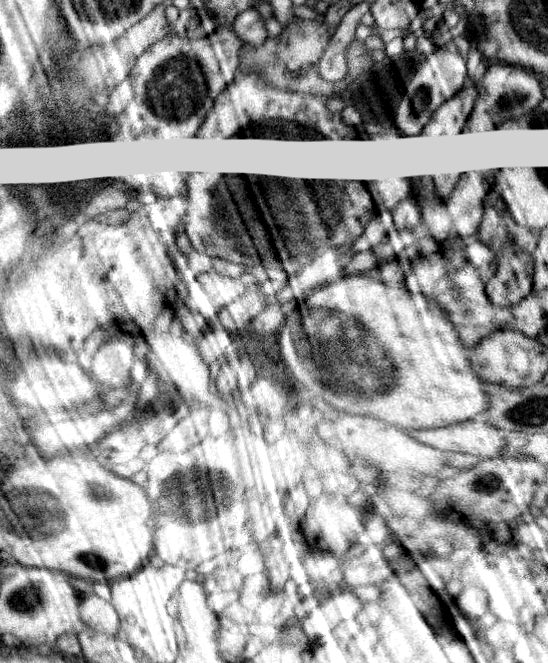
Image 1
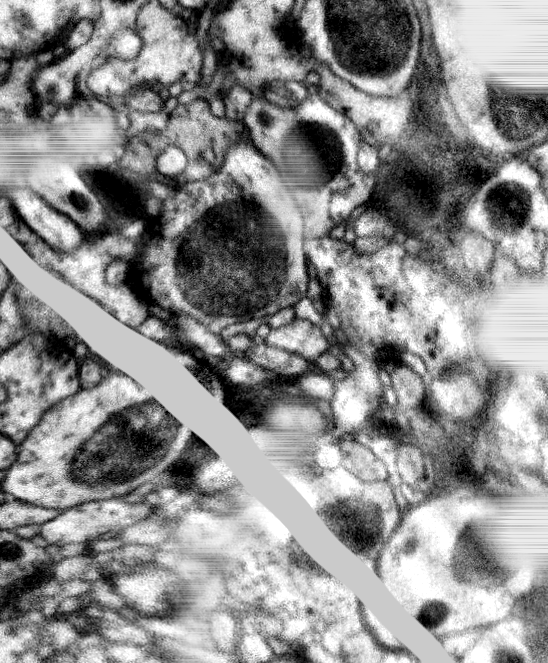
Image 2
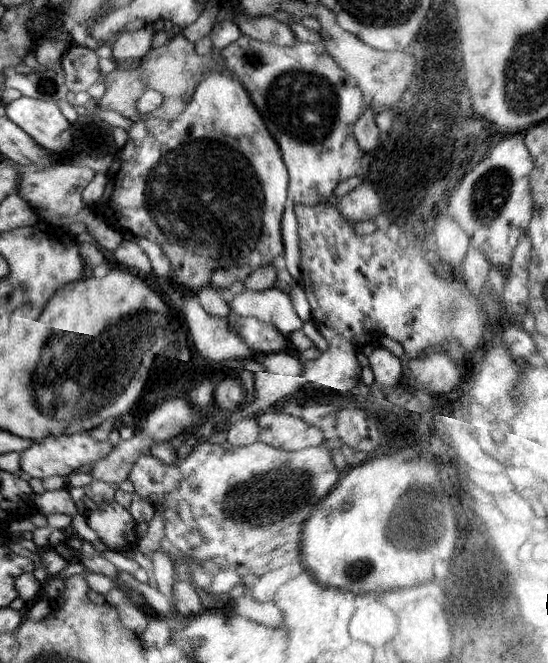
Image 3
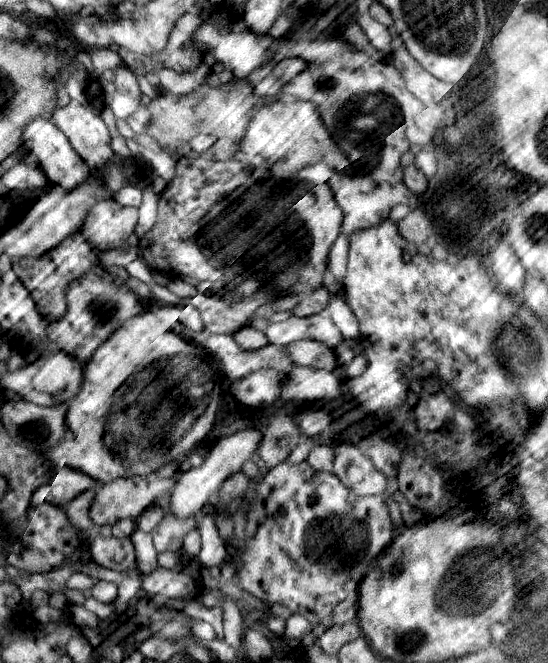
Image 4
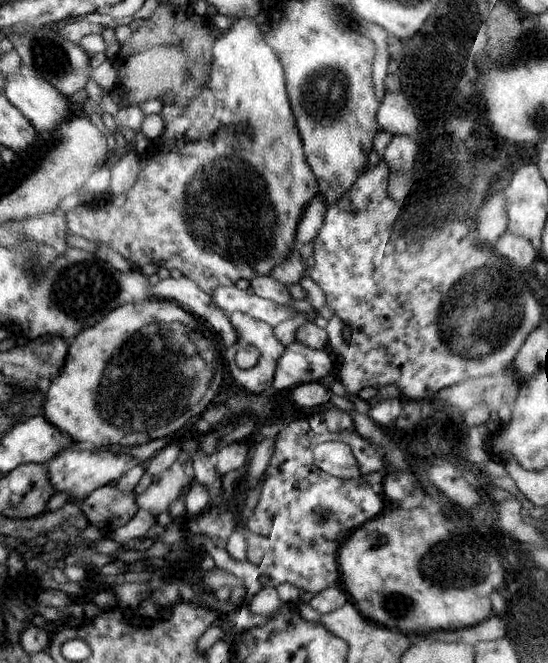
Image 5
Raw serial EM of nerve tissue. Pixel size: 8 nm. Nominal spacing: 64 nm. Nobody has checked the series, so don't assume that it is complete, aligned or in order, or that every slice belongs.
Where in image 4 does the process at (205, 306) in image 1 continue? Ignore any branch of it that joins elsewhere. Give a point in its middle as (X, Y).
(316, 328)

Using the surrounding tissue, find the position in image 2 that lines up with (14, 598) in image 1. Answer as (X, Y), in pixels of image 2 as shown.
(516, 662)

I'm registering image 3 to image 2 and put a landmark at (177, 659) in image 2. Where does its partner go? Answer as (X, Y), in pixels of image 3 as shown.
(131, 593)

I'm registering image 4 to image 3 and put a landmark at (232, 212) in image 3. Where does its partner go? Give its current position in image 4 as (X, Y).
(272, 262)

